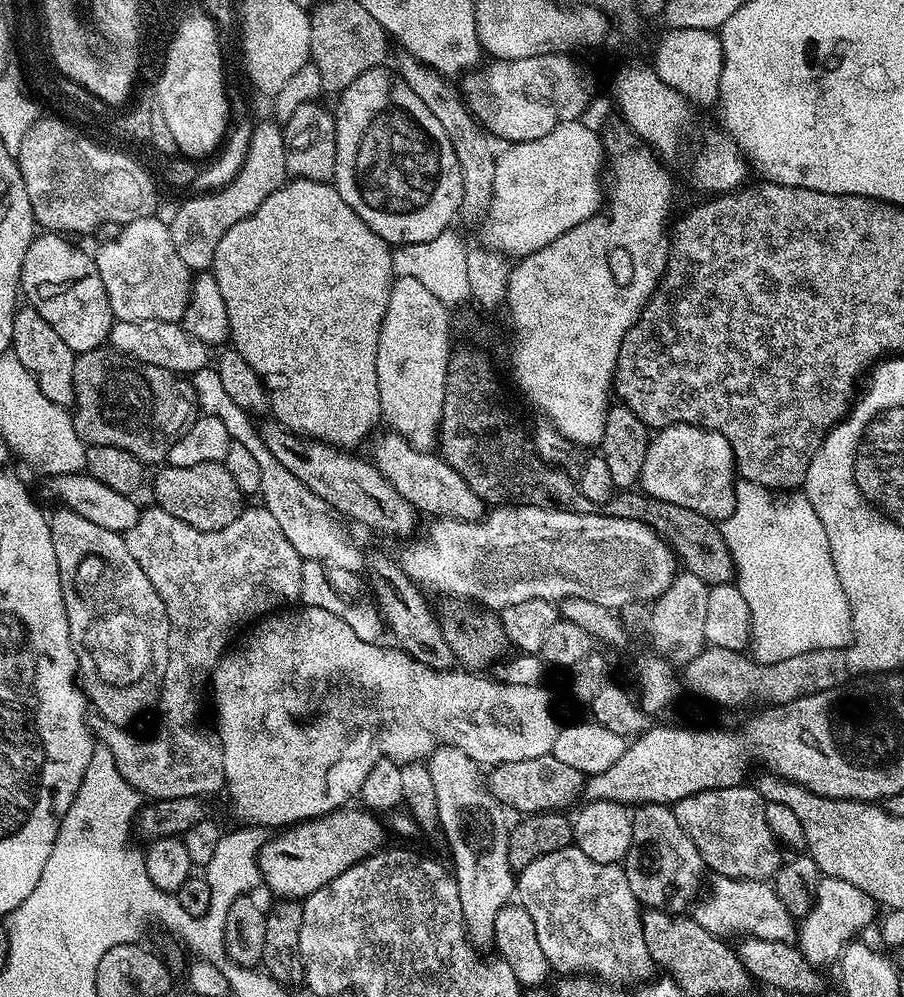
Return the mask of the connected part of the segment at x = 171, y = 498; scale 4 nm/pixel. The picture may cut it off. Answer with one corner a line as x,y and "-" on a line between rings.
202,462
199,466
168,464
160,470
150,480
150,488
152,484
152,492
156,495
155,507
166,510
166,514
174,514
174,518
194,526
194,530
222,530
230,526
230,522
234,522
234,518
238,518
246,507
245,493
240,491
238,482
234,482
230,470
226,470
223,463

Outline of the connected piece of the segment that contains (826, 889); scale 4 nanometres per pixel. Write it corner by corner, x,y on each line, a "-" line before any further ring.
821,875
816,887
816,901
812,908
799,921
798,947
810,964
825,966
837,959
841,947
853,938
859,937
860,931
871,922
878,911
875,900
869,898
858,886
842,882
833,876

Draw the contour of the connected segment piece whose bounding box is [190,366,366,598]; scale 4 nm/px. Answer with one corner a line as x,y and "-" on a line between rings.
209,366
191,373
190,376
194,390
196,391
196,402
199,411
206,416
218,418
230,430
233,441
246,450
258,462
258,470
262,470
262,486
258,496
262,498
262,506
270,514
274,514
274,522
282,534
286,534
286,542
294,546
301,560
310,562
323,562
325,572
332,581
336,592
343,596
352,598
362,588
362,572
366,570
366,558
362,556
359,548
342,526
343,521
335,514
331,507
314,490
302,486
278,458
270,452
266,442
262,442
257,421
248,415
242,406
237,406
230,398
229,392
222,386
222,378
218,378
215,367

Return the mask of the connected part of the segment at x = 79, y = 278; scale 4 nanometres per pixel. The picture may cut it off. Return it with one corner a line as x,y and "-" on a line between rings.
40,234
30,242
26,250
26,258
22,262
22,274
20,275
20,287
26,293
27,303
58,330
58,338
66,342
73,350
87,350
99,348
107,341
109,332
112,331
114,317
111,304
107,298
106,287
96,269
96,261
91,255
88,256
80,248
71,244
71,239
60,234

